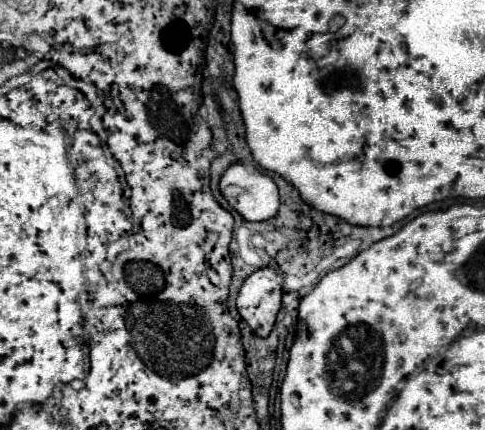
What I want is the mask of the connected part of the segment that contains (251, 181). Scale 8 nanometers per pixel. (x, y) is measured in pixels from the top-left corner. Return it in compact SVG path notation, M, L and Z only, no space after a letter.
M235 163L221 177L221 193L247 221L267 221L279 211L279 189L269 175L249 173Z

